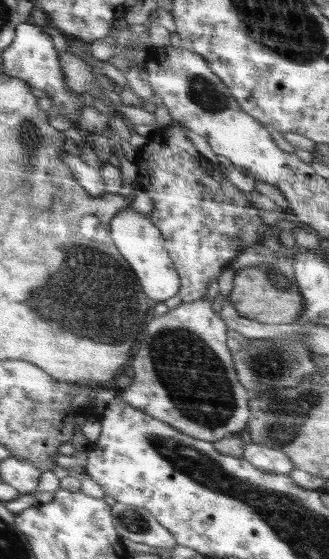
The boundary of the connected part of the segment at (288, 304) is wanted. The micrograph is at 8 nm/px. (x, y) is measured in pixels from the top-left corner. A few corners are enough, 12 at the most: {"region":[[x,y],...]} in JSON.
{"region":[[286,264],[236,272],[230,300],[246,318],[288,324],[304,297]]}

